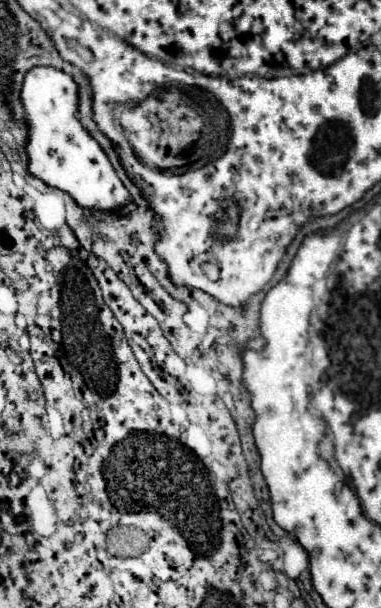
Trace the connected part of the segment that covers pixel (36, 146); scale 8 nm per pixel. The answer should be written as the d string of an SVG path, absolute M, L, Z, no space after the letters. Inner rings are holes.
M35 66L25 74L19 98L25 108L25 122L29 130L25 144L29 174L43 180L47 186L67 192L79 208L95 208L111 214L117 212L121 216L127 216L133 208L137 208L129 190L123 186L105 156L105 150L77 120L79 84L73 76L53 66Z

